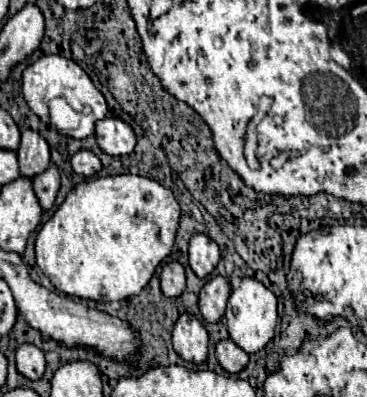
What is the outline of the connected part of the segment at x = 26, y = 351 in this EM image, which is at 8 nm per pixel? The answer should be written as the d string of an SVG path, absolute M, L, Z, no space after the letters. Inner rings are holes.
M22 343L16 351L16 367L28 379L40 379L46 369L44 351L32 343Z

